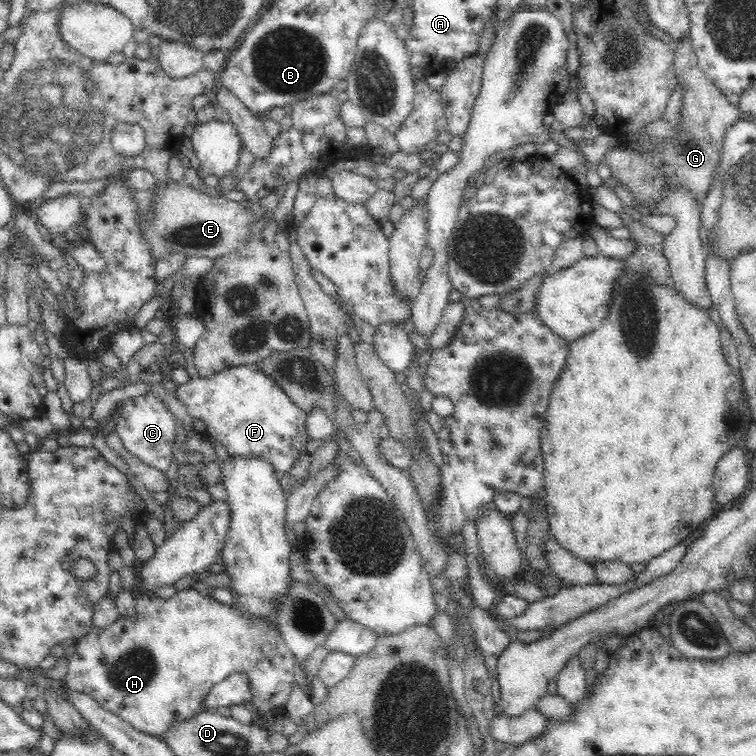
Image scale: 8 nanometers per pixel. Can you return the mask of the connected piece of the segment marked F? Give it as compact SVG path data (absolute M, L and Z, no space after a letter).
M256 365L228 368L212 377L199 377L176 387L176 395L186 405L190 416L202 420L207 426L207 434L223 444L231 457L264 457L282 475L288 474L294 460L305 452L306 440L309 439L306 432L306 413L290 401L273 378L263 374Z

